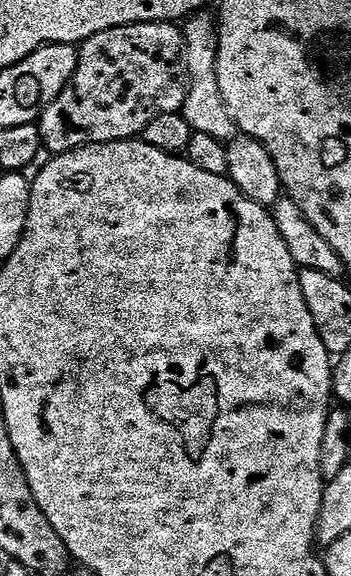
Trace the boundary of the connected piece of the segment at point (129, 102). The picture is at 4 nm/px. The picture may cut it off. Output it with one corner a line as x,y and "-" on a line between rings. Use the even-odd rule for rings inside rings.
175,22
126,24
93,34
79,48
75,77
37,121
42,147
63,156
88,144
133,140
161,114
182,113
189,85
186,54
183,29

